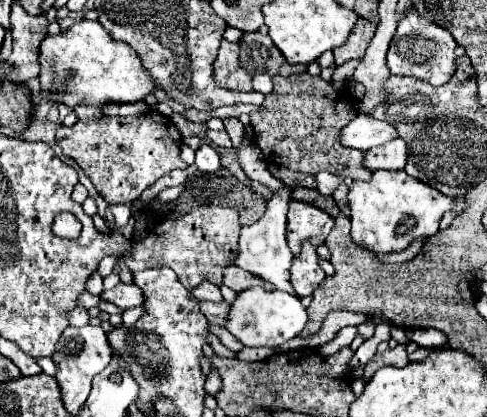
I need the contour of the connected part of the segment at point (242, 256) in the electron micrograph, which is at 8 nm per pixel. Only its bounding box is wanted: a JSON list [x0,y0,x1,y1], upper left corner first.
[236,184,294,292]

